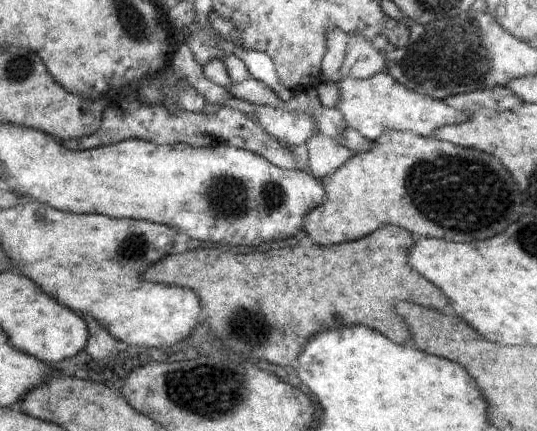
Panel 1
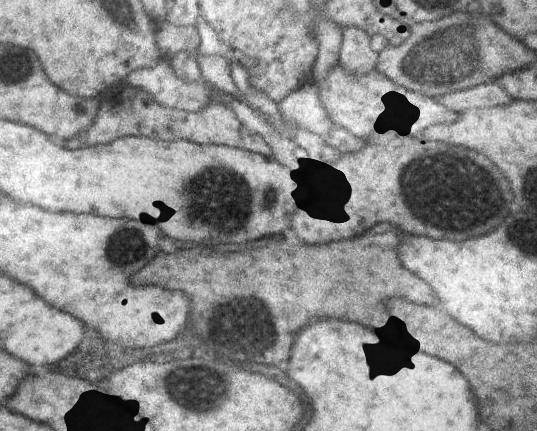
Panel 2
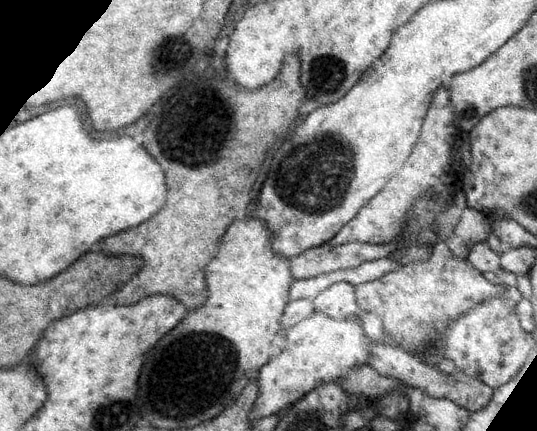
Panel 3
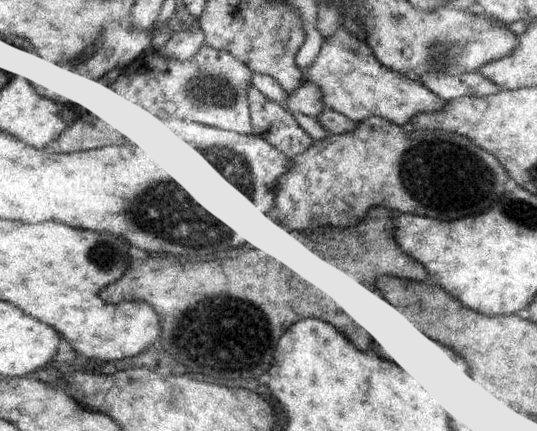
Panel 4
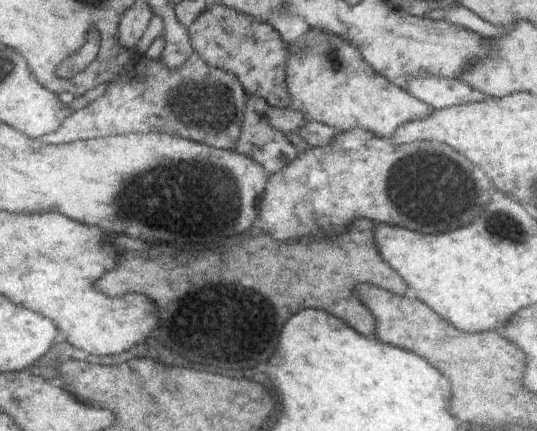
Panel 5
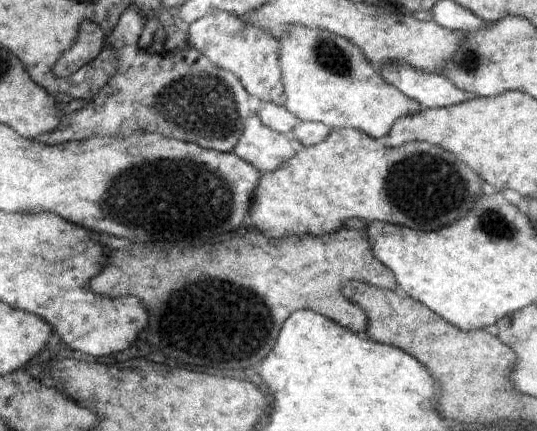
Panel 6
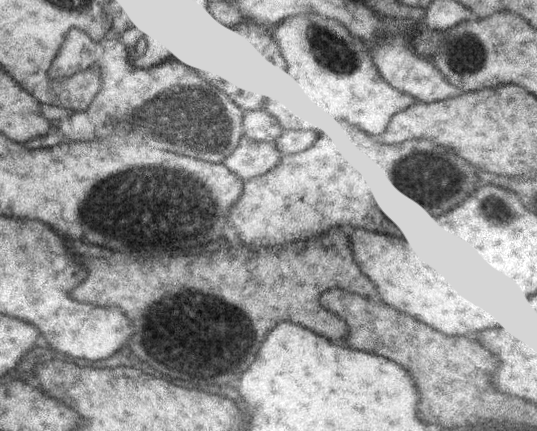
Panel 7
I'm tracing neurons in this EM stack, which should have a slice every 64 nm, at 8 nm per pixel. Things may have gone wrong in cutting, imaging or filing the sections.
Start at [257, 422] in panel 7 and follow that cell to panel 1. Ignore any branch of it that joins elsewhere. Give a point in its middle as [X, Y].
[386, 409]

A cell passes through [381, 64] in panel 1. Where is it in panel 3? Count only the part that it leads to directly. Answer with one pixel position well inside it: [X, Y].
[445, 419]

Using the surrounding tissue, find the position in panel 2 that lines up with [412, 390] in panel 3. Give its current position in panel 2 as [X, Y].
[333, 0]

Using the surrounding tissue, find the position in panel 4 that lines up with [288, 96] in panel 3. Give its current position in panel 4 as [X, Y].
[152, 276]

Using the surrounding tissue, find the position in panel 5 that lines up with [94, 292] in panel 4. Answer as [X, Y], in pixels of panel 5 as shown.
[100, 283]

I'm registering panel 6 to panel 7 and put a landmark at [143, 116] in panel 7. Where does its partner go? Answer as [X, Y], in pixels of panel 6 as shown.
[153, 105]

